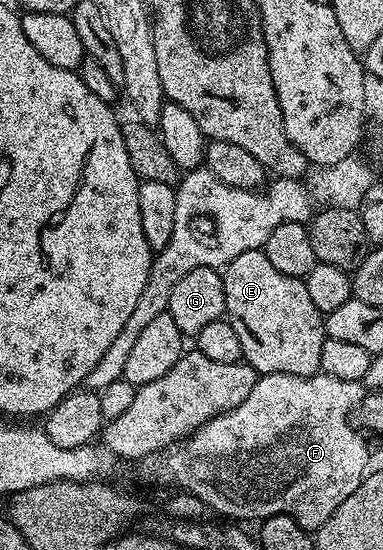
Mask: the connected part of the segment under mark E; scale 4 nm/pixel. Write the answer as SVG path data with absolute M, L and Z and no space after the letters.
M264 249L248 250L243 252L243 256L235 256L235 260L224 267L221 279L225 293L224 317L239 335L239 344L243 344L242 359L254 366L258 375L290 374L309 378L320 371L319 356L323 352L323 340L327 337L325 320L311 301L302 279L283 276L283 272L278 272L271 265L271 260L267 260Z

